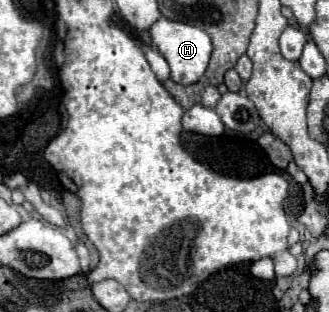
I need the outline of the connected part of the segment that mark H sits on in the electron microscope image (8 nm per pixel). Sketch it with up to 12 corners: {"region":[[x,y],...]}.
{"region":[[161,18],[149,28],[177,84],[205,74],[211,38],[185,22]]}

